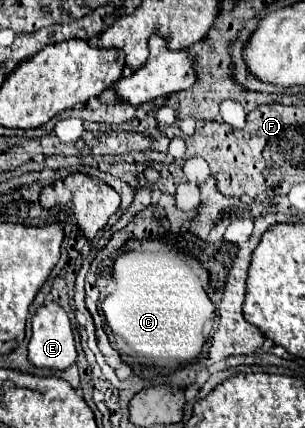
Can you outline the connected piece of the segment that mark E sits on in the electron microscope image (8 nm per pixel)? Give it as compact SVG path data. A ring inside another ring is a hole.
M53 301L37 309L29 341L29 361L41 369L67 369L77 359L73 329L67 313Z

